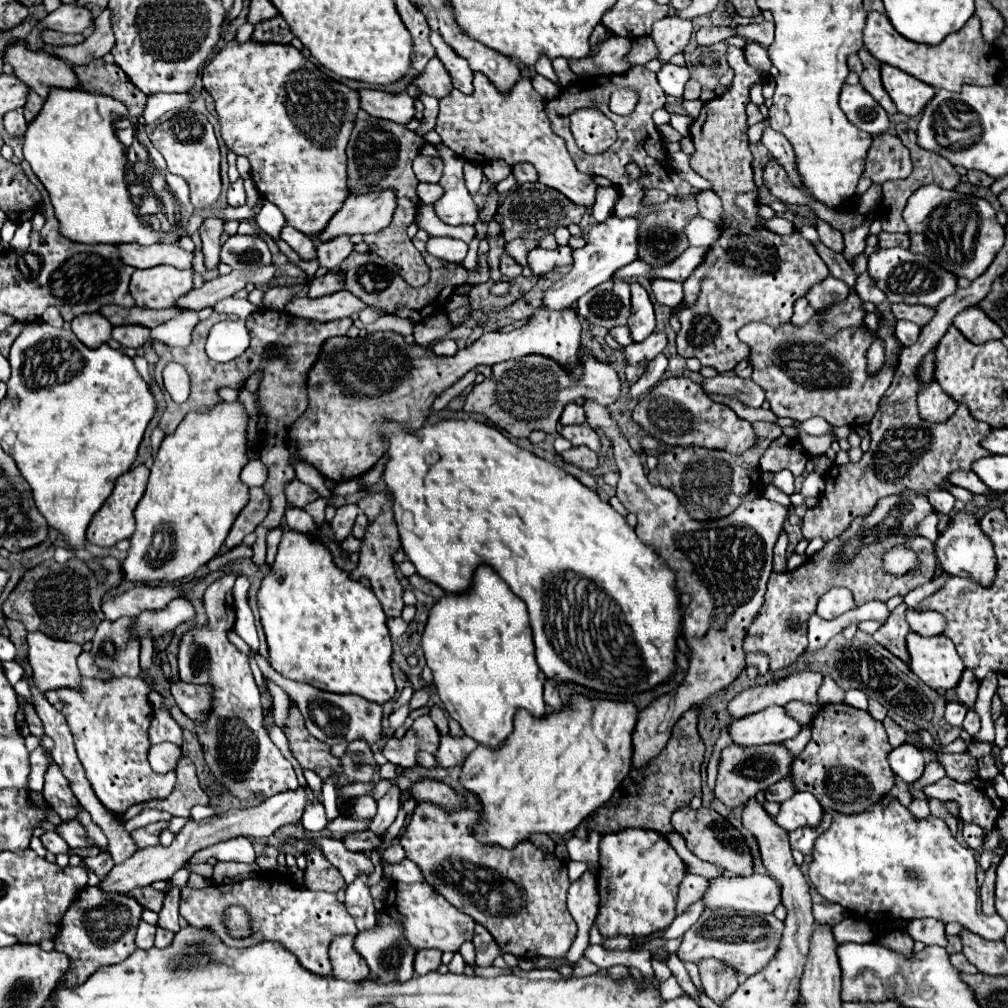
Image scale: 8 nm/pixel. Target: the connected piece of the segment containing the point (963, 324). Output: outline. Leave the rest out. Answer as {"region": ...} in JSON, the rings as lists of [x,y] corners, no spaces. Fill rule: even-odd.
{"region":[[[972,306],[960,312],[954,320],[954,326],[974,344],[984,344],[988,340],[1000,340],[1004,336],[1002,328],[980,308]]]}

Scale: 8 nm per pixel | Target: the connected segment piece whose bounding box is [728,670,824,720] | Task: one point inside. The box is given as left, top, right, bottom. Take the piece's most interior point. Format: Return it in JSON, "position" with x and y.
{"position":[803,686]}

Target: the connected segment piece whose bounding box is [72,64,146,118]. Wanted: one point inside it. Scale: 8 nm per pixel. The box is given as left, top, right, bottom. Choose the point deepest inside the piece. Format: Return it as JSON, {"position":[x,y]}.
{"position":[109,79]}

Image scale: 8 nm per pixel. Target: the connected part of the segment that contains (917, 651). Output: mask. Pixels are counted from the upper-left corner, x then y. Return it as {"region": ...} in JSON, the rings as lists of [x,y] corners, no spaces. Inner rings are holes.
{"region":[[[910,632],[906,638],[908,644],[908,666],[910,670],[928,686],[936,690],[950,690],[960,680],[964,664],[946,636],[916,636]]]}

